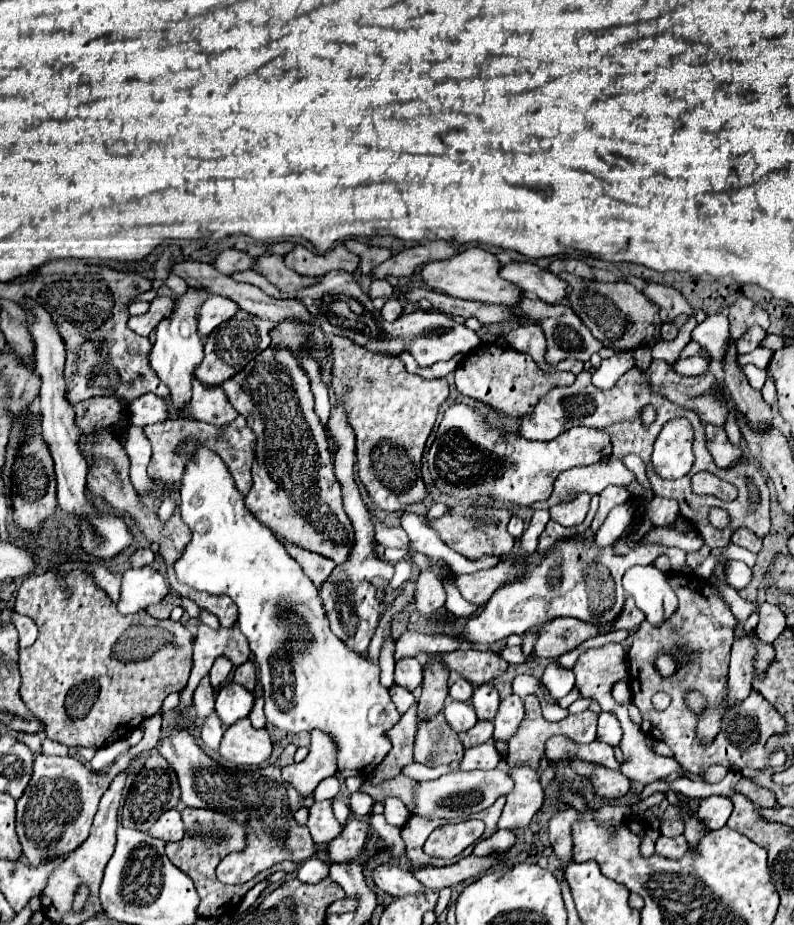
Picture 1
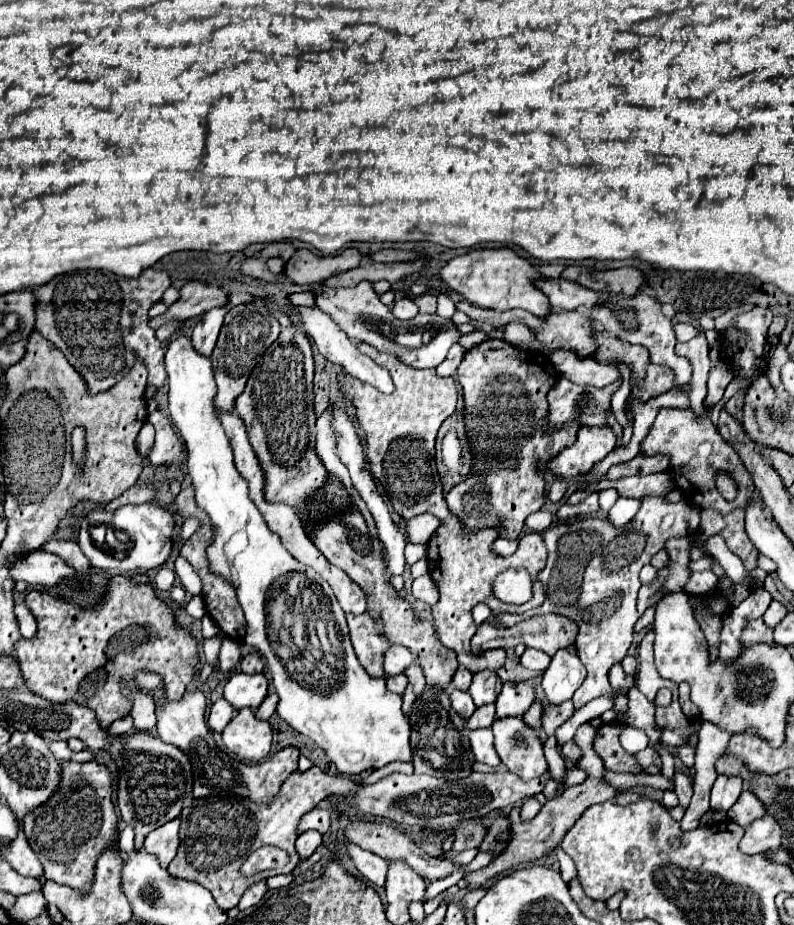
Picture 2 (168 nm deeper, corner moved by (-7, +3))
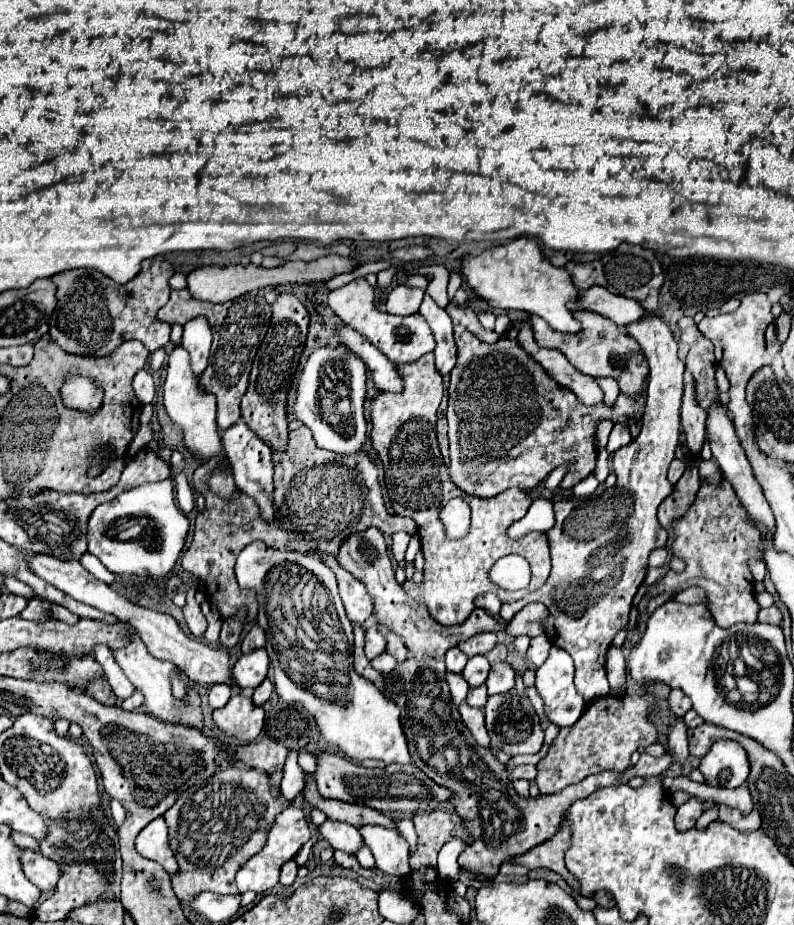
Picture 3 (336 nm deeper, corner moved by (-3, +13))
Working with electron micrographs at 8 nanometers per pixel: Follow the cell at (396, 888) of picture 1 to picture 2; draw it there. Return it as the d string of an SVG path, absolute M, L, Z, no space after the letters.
M347 843L347 853L363 877L367 877L377 887L385 887L385 875L387 875L385 859L381 859L379 855L373 855L371 851L365 851L353 843Z

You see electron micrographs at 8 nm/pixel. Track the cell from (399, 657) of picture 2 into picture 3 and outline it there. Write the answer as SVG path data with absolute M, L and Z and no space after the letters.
M369 623L365 627L365 655L367 659L373 659L373 657L379 657L381 653L387 651L387 641L385 637L381 635L381 631L377 629L377 625Z

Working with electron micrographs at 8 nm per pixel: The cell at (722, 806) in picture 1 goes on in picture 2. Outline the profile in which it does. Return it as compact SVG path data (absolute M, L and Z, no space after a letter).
M717 775L711 789L711 807L717 811L729 811L729 807L739 799L743 789L743 779L737 775Z

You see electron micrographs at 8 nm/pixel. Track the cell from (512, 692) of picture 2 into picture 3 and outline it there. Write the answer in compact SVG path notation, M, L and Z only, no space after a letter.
M495 663L491 665L489 679L485 683L489 695L501 695L509 693L515 687L515 671L509 663Z

